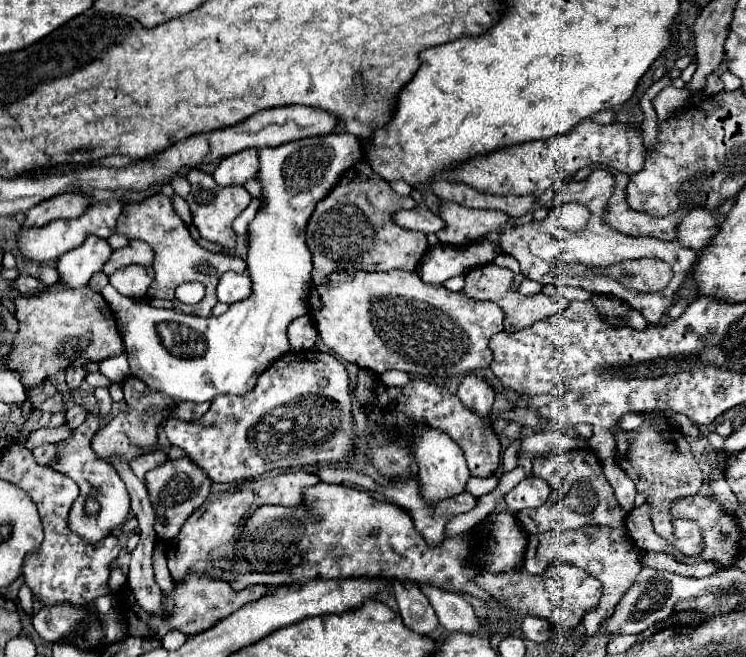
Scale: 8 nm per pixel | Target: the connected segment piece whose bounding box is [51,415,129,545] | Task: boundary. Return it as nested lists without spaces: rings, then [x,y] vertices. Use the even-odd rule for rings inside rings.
[[[89,415],[87,421],[77,427],[77,431],[71,439],[59,443],[59,461],[51,463],[51,467],[55,471],[59,471],[63,475],[69,475],[81,489],[81,495],[73,503],[71,513],[69,513],[69,529],[73,533],[77,533],[83,541],[91,543],[91,545],[95,545],[95,543],[103,541],[105,537],[109,537],[113,533],[113,529],[121,527],[125,523],[127,515],[129,515],[129,495],[127,495],[127,489],[123,487],[121,477],[117,475],[117,471],[113,469],[111,463],[99,459],[91,449],[91,437],[97,433],[97,429],[99,429],[99,419],[95,415]],[[89,495],[93,495],[101,503],[101,511],[99,511],[97,517],[87,519],[85,509],[83,509],[83,501]]]

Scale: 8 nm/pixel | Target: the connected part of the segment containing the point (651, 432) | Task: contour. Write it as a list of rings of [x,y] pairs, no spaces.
[[[645,413],[645,423],[637,431],[619,431],[617,439],[617,461],[623,471],[633,479],[639,493],[643,493],[651,504],[651,521],[657,535],[677,547],[687,557],[699,557],[703,551],[703,537],[700,530],[692,530],[692,523],[679,523],[671,516],[671,505],[680,498],[695,495],[700,490],[703,475],[699,463],[689,453],[689,443],[685,435],[665,421],[661,425],[651,425],[649,417],[661,417],[659,413]]]

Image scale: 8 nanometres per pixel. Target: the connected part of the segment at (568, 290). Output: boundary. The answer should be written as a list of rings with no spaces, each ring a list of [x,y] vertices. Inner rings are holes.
[[[563,287],[561,295],[567,301],[587,301],[587,299],[591,299],[591,293],[585,291],[585,289],[581,289],[581,287]]]

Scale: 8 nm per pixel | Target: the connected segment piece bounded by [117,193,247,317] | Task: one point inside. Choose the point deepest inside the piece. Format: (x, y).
(178, 259)

